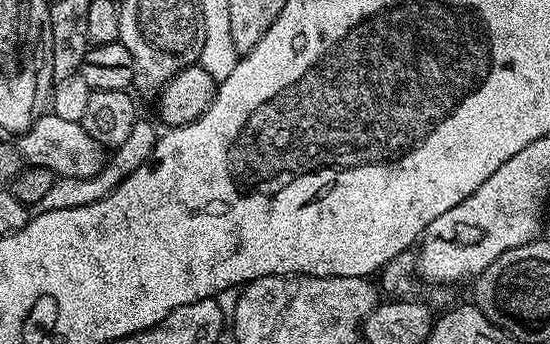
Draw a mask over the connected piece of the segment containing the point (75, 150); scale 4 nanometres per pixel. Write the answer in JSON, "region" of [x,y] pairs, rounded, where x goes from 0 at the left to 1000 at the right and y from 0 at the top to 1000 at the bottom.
{"region":[[[95,326],[78,331],[64,349],[58,372],[31,392],[29,422],[42,474],[87,488],[102,512],[115,517],[171,517],[191,488],[196,468],[195,427],[167,407],[147,355],[109,349],[109,337]]]}

